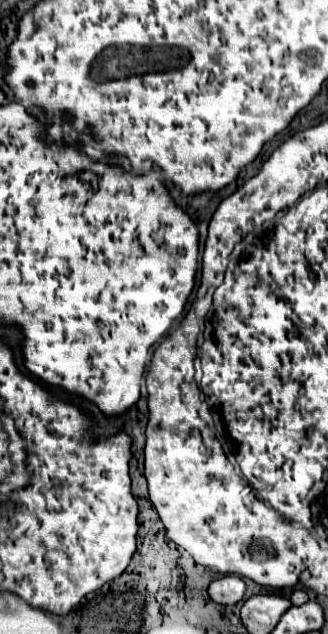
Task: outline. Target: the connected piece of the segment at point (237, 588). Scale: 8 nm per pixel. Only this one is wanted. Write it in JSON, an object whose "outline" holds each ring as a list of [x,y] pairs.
{"outline":[[[236,575],[220,577],[220,579],[212,581],[210,589],[208,589],[212,601],[216,601],[220,605],[236,605],[236,603],[240,603],[244,599],[244,591],[246,591],[246,585]]]}

